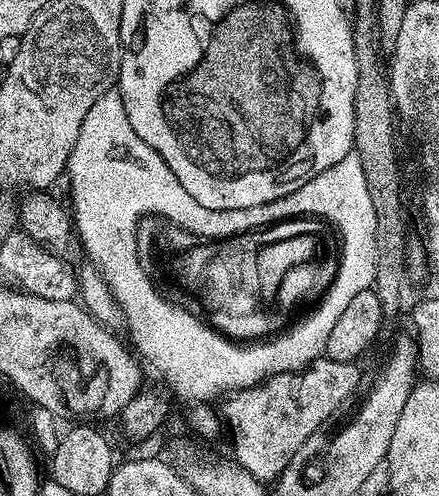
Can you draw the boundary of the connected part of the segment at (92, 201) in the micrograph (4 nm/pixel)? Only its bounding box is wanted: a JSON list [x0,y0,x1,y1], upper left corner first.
[68,89,376,401]

